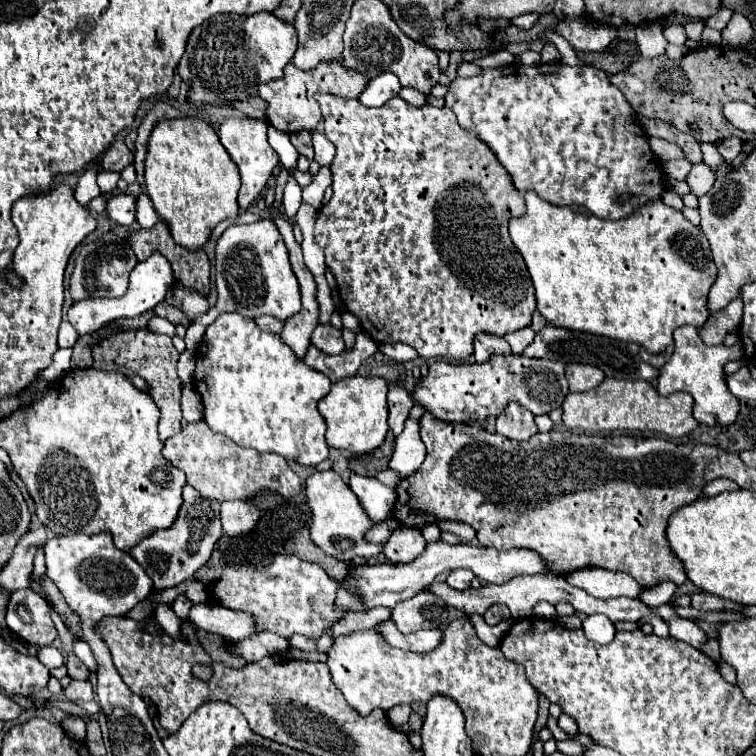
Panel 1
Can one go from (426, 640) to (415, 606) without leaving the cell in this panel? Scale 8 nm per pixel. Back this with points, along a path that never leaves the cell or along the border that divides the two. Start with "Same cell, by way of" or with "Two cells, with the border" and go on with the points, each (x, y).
Two cells, with the border (389, 620), (392, 620), (394, 622), (394, 625), (401, 632), (403, 632), (403, 634), (415, 633), (416, 631), (428, 629), (443, 629)

